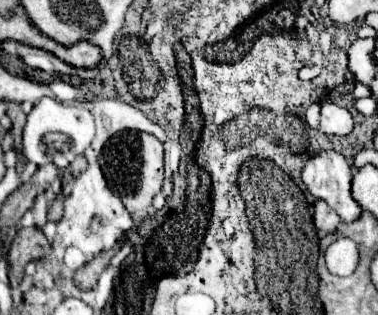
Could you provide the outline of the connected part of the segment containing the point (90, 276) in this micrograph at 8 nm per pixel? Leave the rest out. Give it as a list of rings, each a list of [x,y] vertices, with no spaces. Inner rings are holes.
[[[102,253],[102,255],[98,255],[96,259],[92,259],[88,265],[84,265],[84,267],[74,275],[74,283],[76,283],[80,289],[92,289],[92,287],[96,285],[98,275],[106,269],[108,259],[110,259],[110,253]]]

